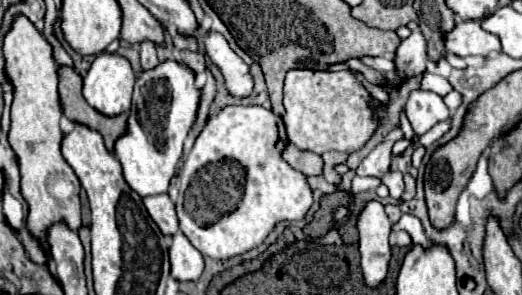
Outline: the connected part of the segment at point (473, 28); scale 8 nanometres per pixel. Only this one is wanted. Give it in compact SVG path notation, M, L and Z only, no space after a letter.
M460 20L442 36L448 52L456 56L488 56L500 52L500 40L484 32L476 20Z

